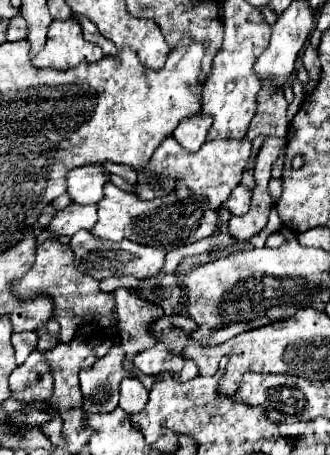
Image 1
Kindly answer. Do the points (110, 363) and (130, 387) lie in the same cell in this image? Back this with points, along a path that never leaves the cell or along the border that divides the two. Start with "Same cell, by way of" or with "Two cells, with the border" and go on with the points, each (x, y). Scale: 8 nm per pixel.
Two cells, with the border (118, 407), (118, 397), (120, 393), (121, 382), (125, 378), (132, 377), (133, 374)

